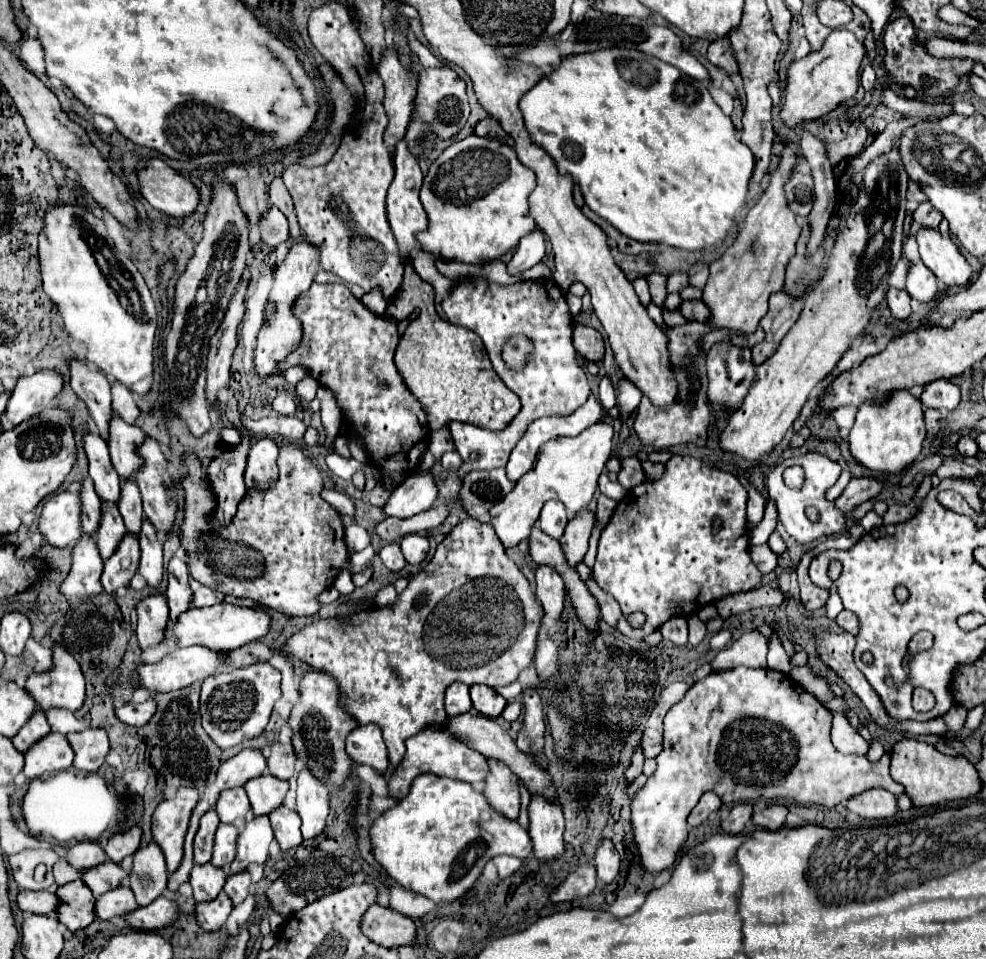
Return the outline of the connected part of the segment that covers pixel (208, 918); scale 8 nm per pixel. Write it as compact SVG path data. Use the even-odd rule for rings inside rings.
M221 891L213 901L197 903L199 927L203 927L205 931L219 931L225 925L231 909L233 909L233 903L225 891Z

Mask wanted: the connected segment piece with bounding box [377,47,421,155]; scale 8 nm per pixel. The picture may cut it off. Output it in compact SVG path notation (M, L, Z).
M393 47L387 49L383 61L379 63L379 77L383 79L385 99L383 107L387 113L387 129L385 129L385 143L389 153L395 153L397 143L405 137L411 111L413 111L413 95L415 95L415 75L421 71L419 65L413 65L413 71L403 69L397 61L397 51Z

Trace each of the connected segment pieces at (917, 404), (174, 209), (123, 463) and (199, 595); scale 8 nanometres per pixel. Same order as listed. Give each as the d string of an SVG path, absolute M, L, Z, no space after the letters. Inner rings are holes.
M899 389L887 395L881 405L871 401L859 407L855 425L849 435L849 445L853 457L871 471L885 471L885 473L899 473L907 465L915 461L921 453L925 441L925 421L923 421L923 407L919 397L913 397L909 391Z
M147 159L147 167L139 167L137 173L139 173L139 179L141 179L141 193L143 193L143 197L155 209L163 211L165 215L171 215L171 217L189 217L199 207L201 197L199 197L197 187L189 179L185 179L183 175L173 171L165 161L161 161L161 159Z
M113 417L109 423L109 453L115 471L123 481L135 477L135 473L143 467L145 459L137 453L145 441L145 433L135 427L127 425L121 417Z
M201 587L193 593L193 607L205 607L205 605L215 605L215 603L223 603L225 593L221 591L213 591L209 587Z

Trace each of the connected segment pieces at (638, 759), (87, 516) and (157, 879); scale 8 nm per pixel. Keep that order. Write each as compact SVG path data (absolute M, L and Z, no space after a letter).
M641 745L635 749L635 753L633 753L633 757L631 757L631 767L627 769L627 779L629 781L633 781L637 775L641 775L641 771L643 771L643 761L645 761L645 755L643 755L643 749L641 749Z
M89 477L83 479L81 483L81 501L83 501L83 513L81 513L81 523L83 523L83 531L89 537L95 537L99 523L101 523L101 501L93 489L93 481L89 481Z
M151 841L133 855L131 891L141 907L153 903L167 889L167 867L161 847Z

